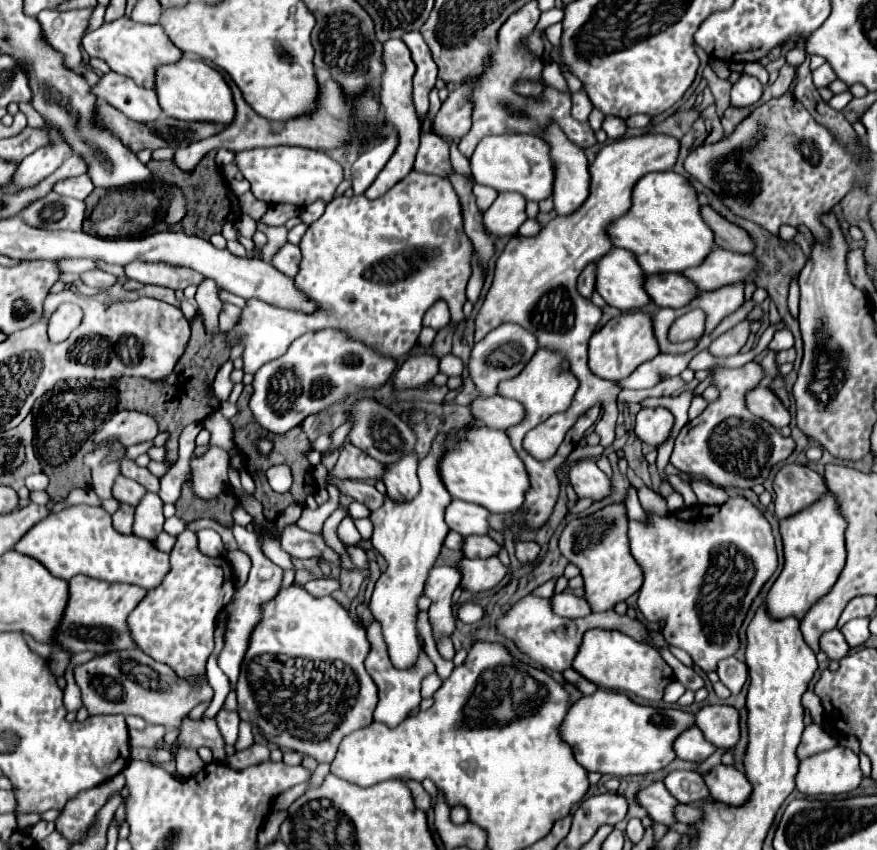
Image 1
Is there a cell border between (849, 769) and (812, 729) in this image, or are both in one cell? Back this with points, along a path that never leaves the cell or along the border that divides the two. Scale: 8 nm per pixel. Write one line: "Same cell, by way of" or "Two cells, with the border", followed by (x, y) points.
Two cells, with the border (800, 761), (812, 758), (813, 756), (820, 754), (821, 752), (829, 751), (831, 748), (838, 746), (839, 742)

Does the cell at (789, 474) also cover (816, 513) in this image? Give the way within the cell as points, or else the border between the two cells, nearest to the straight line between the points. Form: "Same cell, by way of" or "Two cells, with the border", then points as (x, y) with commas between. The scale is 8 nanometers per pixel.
Two cells, with the border (779, 520), (793, 516), (793, 514), (816, 502), (825, 493), (827, 486)

